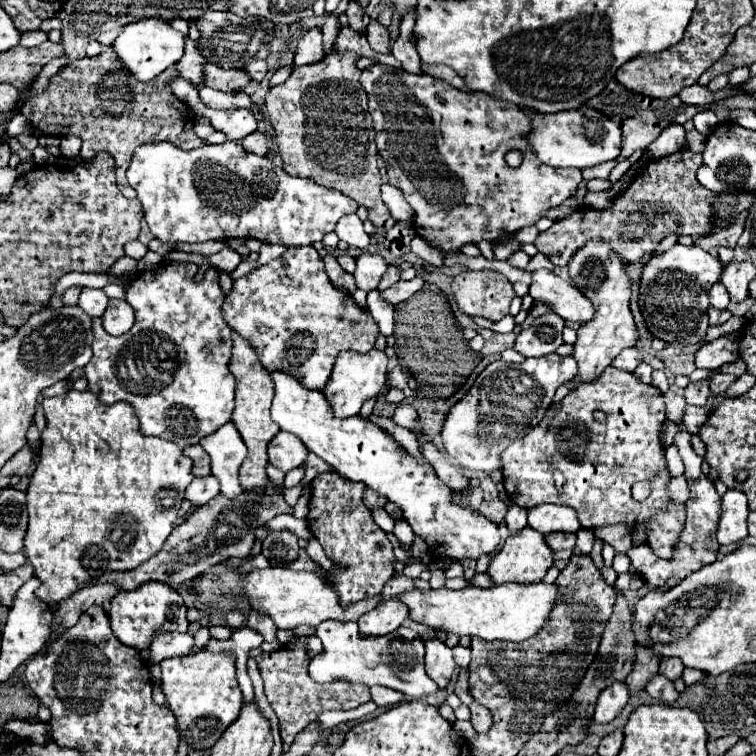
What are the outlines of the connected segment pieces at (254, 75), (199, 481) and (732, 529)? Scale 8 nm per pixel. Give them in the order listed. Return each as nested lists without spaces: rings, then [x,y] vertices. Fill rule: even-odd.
[[[255,59],[255,61],[251,61],[245,69],[251,73],[251,79],[253,79],[253,81],[261,81],[261,79],[269,73],[267,59]]]
[[[215,475],[195,477],[185,490],[185,499],[189,499],[193,505],[205,505],[219,493],[219,479],[215,479]]]
[[[727,491],[721,501],[721,515],[717,523],[717,541],[729,545],[747,537],[747,497],[743,491]]]

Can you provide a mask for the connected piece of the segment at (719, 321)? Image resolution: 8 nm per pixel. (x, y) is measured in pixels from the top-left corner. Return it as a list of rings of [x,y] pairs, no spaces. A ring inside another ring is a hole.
[[[709,307],[709,325],[723,325],[729,317],[731,317],[731,313],[725,309],[725,311],[719,311],[719,309],[713,309],[713,307]]]

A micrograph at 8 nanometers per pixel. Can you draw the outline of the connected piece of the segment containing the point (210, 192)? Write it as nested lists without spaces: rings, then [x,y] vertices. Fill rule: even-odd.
[[[237,141],[191,151],[181,151],[171,143],[141,145],[133,153],[127,181],[141,199],[153,237],[165,243],[253,237],[263,243],[301,247],[321,241],[343,215],[359,207],[347,195],[317,185],[313,179],[287,175],[271,159],[245,151]]]

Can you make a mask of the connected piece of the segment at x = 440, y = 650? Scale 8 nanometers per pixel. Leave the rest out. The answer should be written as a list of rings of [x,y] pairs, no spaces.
[[[439,639],[425,641],[425,669],[431,679],[439,683],[441,689],[449,683],[456,668],[451,649]]]

